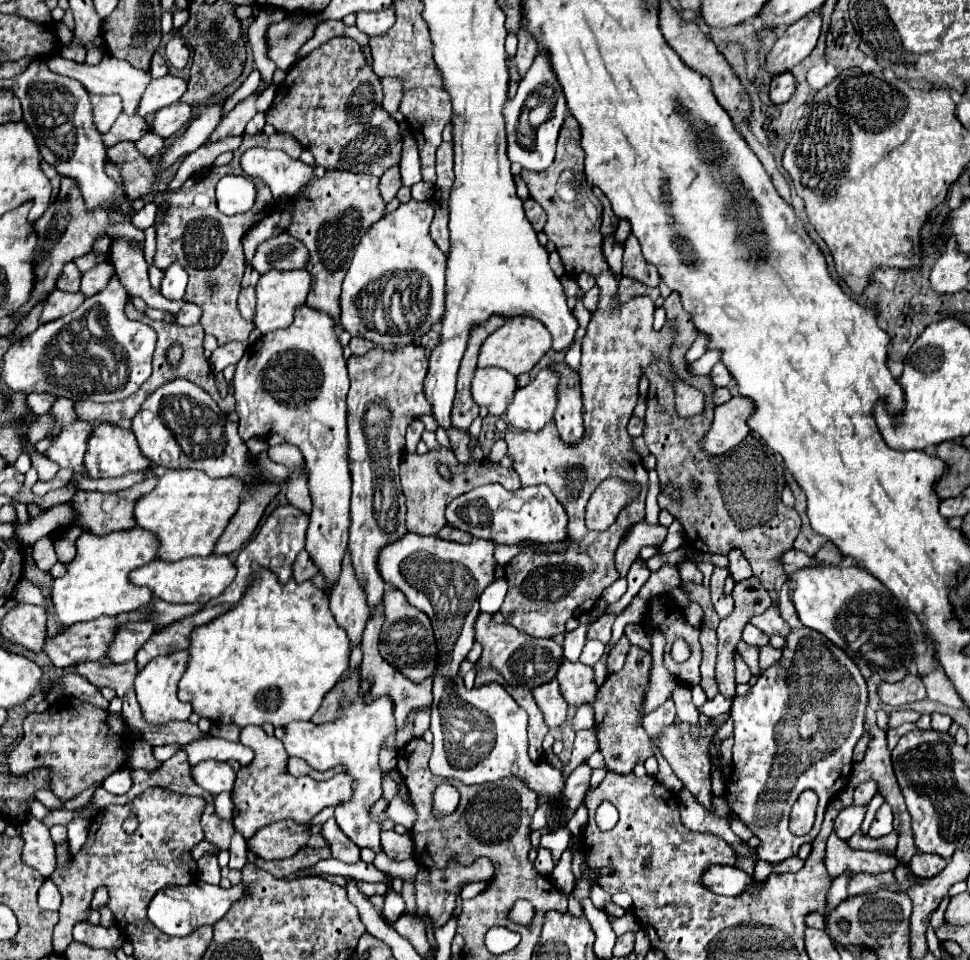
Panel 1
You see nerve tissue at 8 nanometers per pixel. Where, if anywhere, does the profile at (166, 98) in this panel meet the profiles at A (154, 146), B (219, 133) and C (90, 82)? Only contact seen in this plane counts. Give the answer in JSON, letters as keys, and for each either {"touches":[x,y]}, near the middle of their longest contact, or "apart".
{"A":"apart","B":"apart","C":{"touches":[140,95]}}

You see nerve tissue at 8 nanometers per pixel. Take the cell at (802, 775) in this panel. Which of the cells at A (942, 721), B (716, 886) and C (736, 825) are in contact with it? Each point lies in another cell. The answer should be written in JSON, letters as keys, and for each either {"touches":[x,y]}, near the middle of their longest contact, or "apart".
{"A":"apart","B":{"touches":[744,871]},"C":{"touches":[743,824]}}

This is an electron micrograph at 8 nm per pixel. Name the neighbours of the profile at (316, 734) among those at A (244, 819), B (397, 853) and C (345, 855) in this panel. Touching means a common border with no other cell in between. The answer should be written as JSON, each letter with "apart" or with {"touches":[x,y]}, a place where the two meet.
{"A":{"touches":[352,789]},"B":{"touches":[380,840]},"C":{"touches":[345,835]}}

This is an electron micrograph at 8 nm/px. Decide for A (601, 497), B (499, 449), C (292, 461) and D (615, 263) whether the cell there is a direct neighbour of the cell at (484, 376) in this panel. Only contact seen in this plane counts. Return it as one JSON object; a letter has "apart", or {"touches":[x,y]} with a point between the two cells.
{"A":"apart","B":"apart","C":"apart","D":"apart"}

